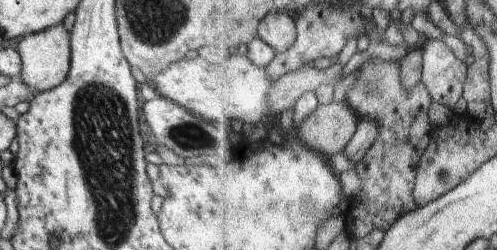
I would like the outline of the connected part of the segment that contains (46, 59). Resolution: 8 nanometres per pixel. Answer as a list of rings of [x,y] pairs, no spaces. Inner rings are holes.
[[[63,23],[23,37],[17,45],[21,60],[20,77],[33,94],[61,85],[70,70],[70,33]]]

